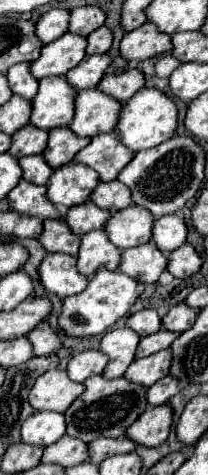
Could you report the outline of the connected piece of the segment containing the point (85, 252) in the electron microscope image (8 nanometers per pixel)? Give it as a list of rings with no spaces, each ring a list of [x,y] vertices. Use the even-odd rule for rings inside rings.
[[[95,230],[95,232],[87,232],[81,236],[81,248],[79,248],[79,260],[77,260],[77,268],[83,276],[93,276],[97,268],[105,266],[107,270],[117,270],[121,264],[121,250],[107,238],[105,230]]]

